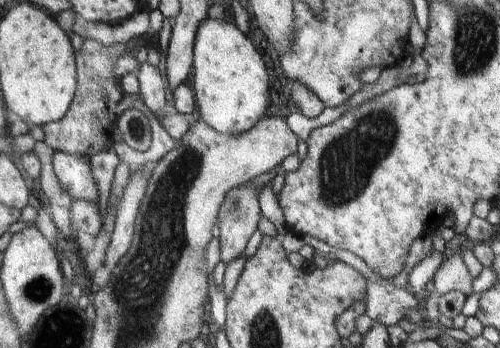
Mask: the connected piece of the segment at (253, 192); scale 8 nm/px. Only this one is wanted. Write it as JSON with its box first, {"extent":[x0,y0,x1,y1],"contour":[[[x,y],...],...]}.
{"extent":[217,186,262,266],"contour":[[[243,186],[231,189],[225,196],[217,217],[220,229],[220,261],[223,261],[225,266],[241,257],[247,247],[247,241],[257,231],[257,223],[262,215],[259,193],[261,187],[258,189],[254,186]]]}

